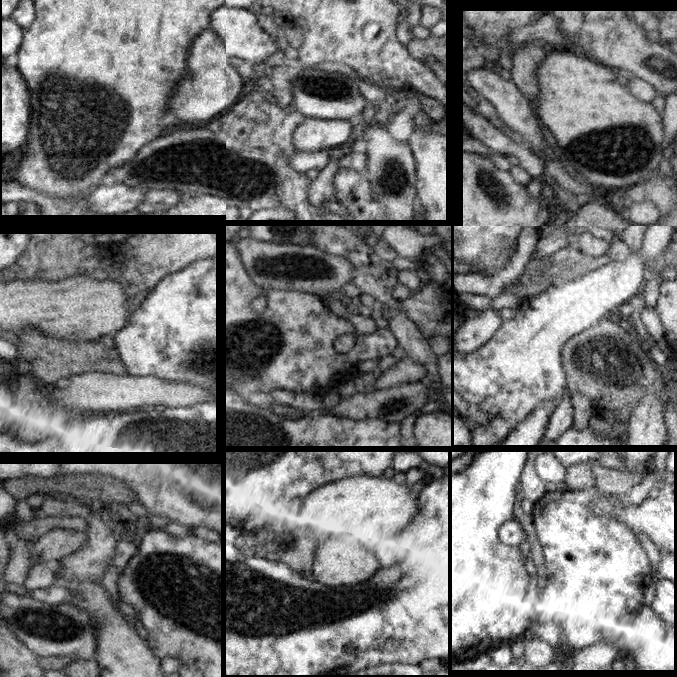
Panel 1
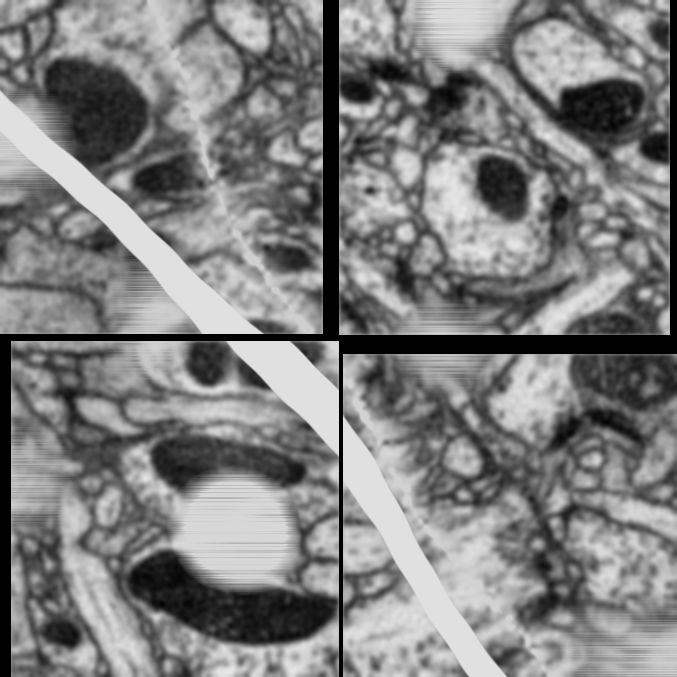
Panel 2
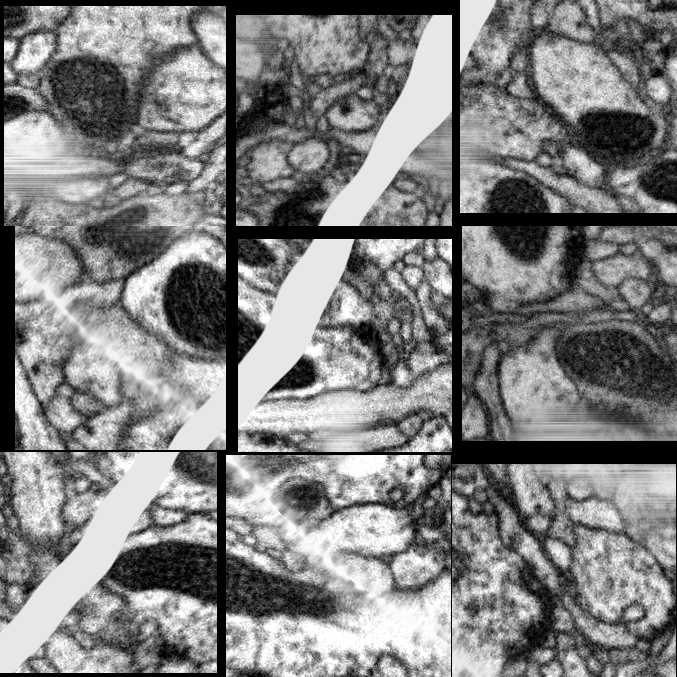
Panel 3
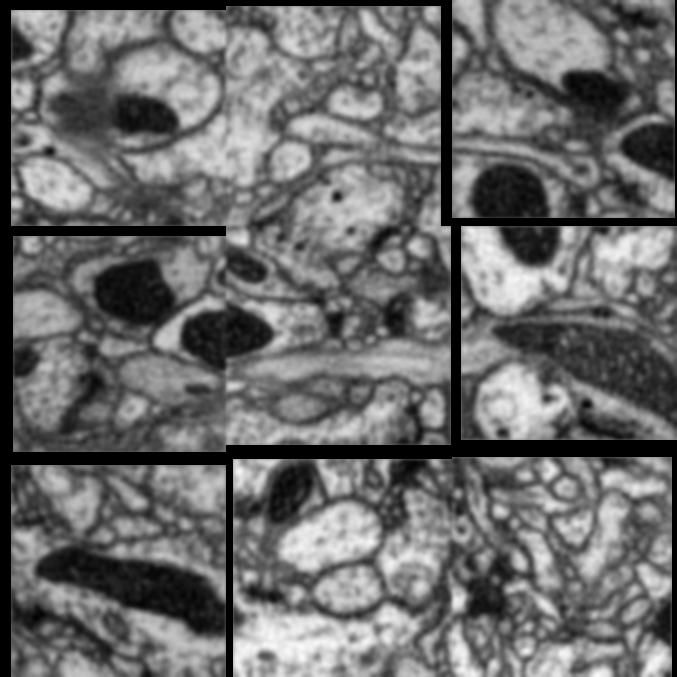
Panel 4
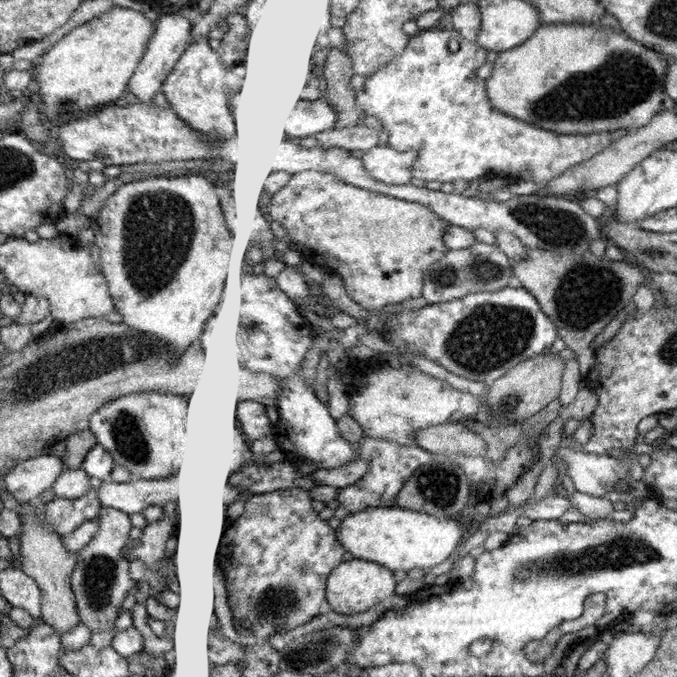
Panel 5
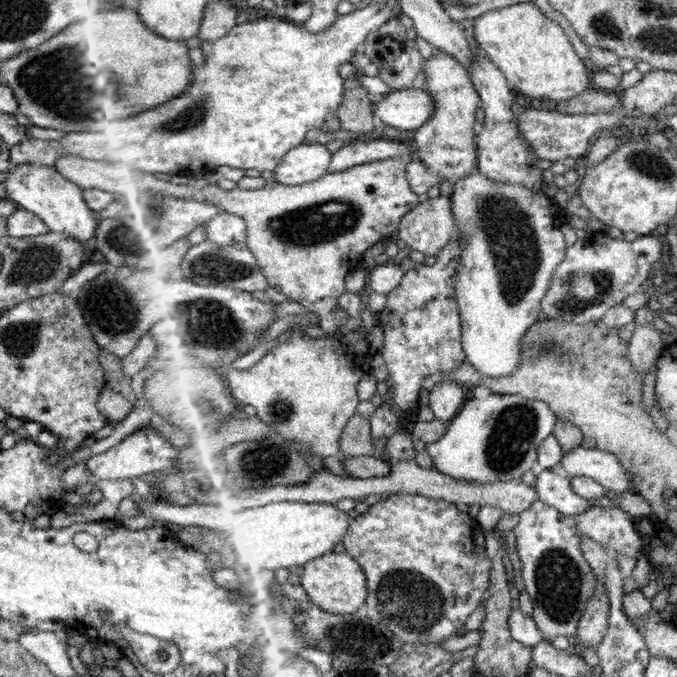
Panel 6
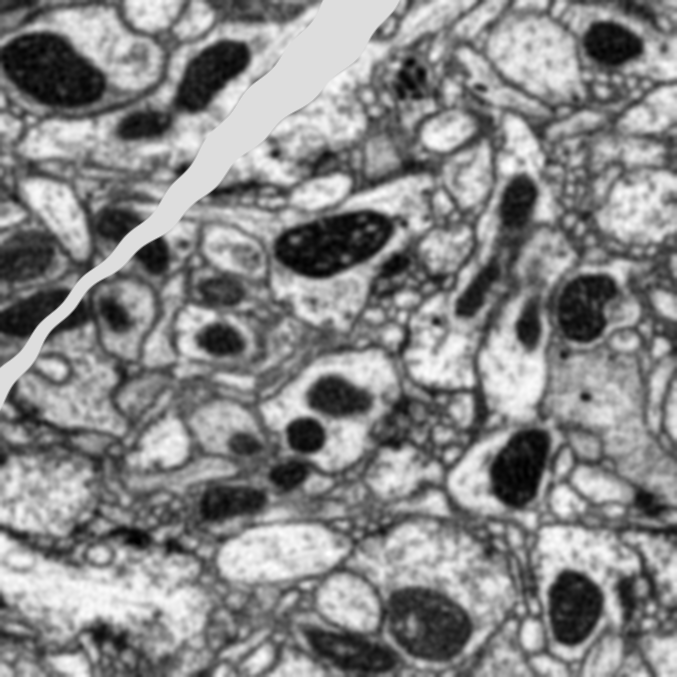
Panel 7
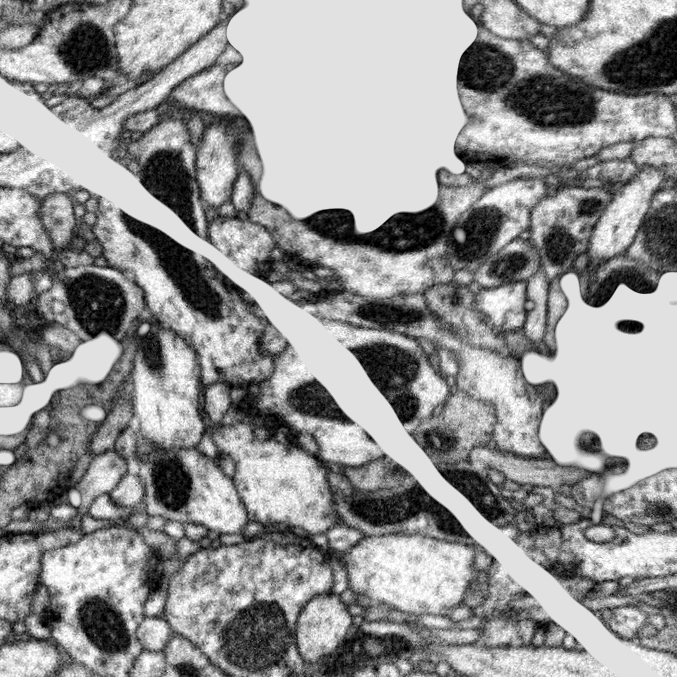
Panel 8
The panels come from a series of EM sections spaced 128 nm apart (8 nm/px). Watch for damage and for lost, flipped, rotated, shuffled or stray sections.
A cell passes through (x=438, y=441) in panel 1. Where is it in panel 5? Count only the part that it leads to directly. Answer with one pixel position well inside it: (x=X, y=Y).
(x=255, y=425)

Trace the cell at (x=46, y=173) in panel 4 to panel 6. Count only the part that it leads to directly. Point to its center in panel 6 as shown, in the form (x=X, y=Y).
(x=60, y=203)

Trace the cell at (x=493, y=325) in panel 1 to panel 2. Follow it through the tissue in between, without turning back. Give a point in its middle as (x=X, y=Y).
(x=498, y=361)

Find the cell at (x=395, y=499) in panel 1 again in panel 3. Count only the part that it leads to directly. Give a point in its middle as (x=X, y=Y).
(x=369, y=529)

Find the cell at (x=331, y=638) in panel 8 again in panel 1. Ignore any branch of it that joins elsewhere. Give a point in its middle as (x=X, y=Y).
(x=337, y=564)

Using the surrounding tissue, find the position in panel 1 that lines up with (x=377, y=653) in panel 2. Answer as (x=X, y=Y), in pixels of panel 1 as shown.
(x=401, y=631)

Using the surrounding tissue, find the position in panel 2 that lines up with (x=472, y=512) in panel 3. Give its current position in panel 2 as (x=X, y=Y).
(x=460, y=505)

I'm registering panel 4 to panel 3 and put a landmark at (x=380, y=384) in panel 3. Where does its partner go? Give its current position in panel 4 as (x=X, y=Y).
(x=344, y=348)

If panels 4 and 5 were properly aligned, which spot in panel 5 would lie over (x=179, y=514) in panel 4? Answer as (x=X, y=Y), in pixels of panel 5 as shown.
(x=530, y=504)

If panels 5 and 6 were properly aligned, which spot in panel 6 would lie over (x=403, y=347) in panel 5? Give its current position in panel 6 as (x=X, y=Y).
(x=300, y=336)

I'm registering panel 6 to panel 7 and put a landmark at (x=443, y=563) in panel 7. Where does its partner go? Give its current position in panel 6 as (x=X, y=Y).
(x=424, y=543)

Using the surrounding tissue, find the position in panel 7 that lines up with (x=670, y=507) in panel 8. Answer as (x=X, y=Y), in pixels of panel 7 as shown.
(x=13, y=524)

